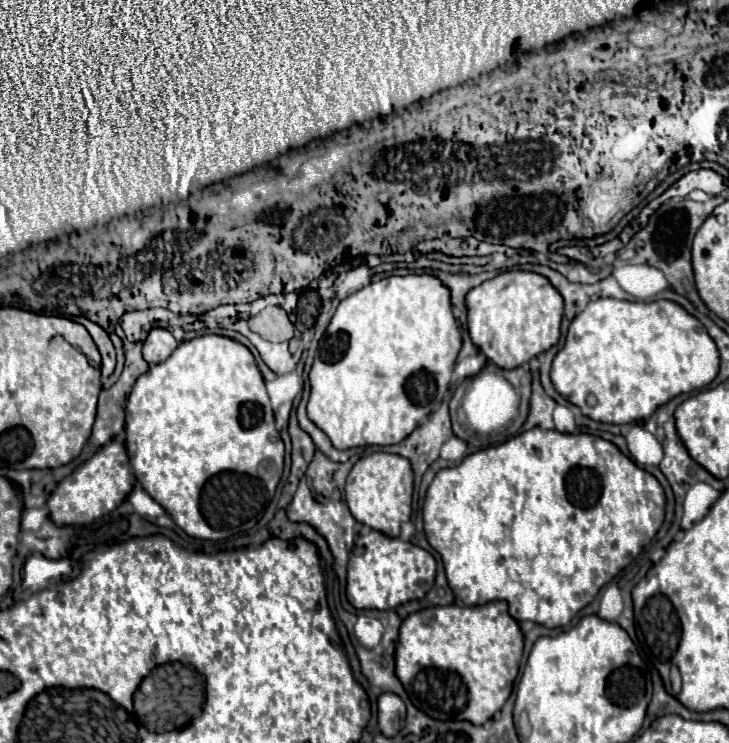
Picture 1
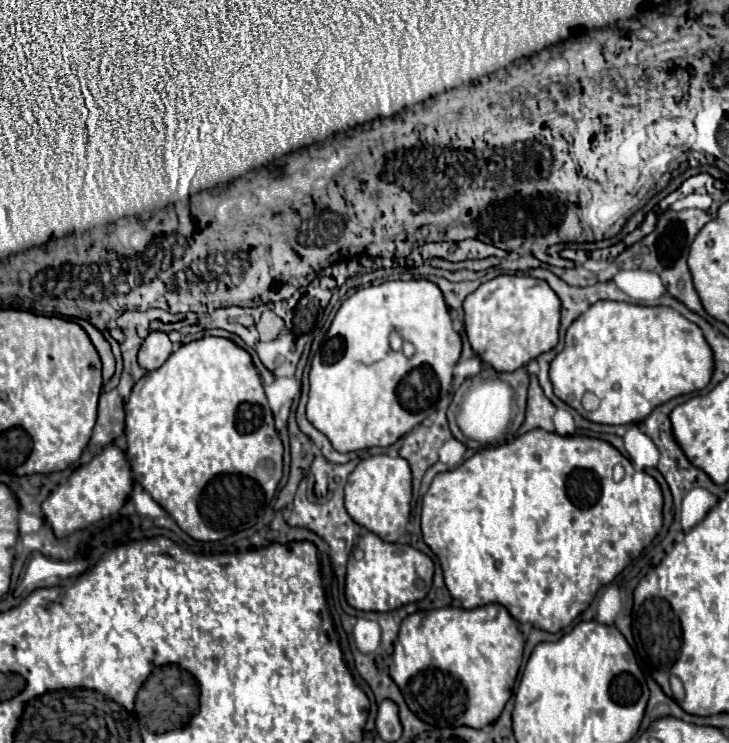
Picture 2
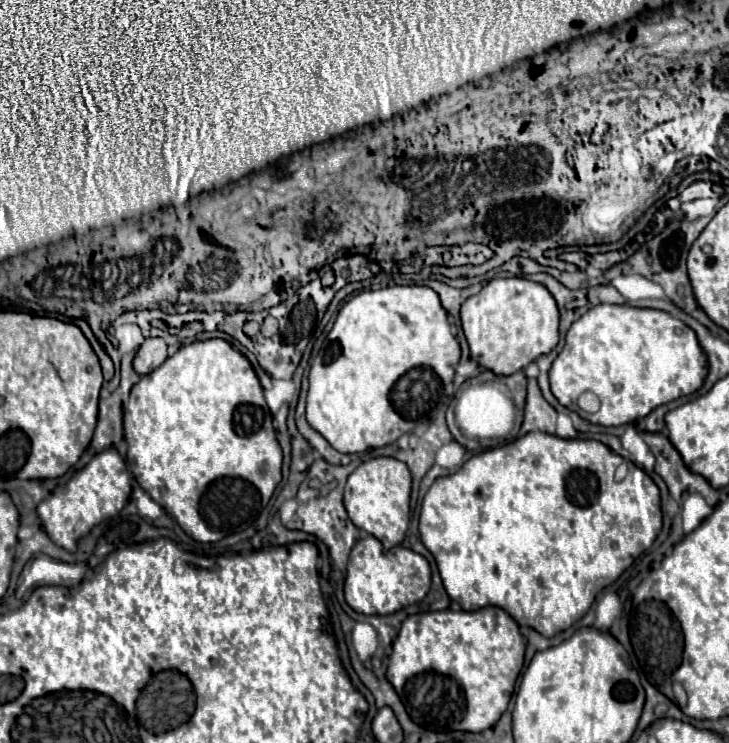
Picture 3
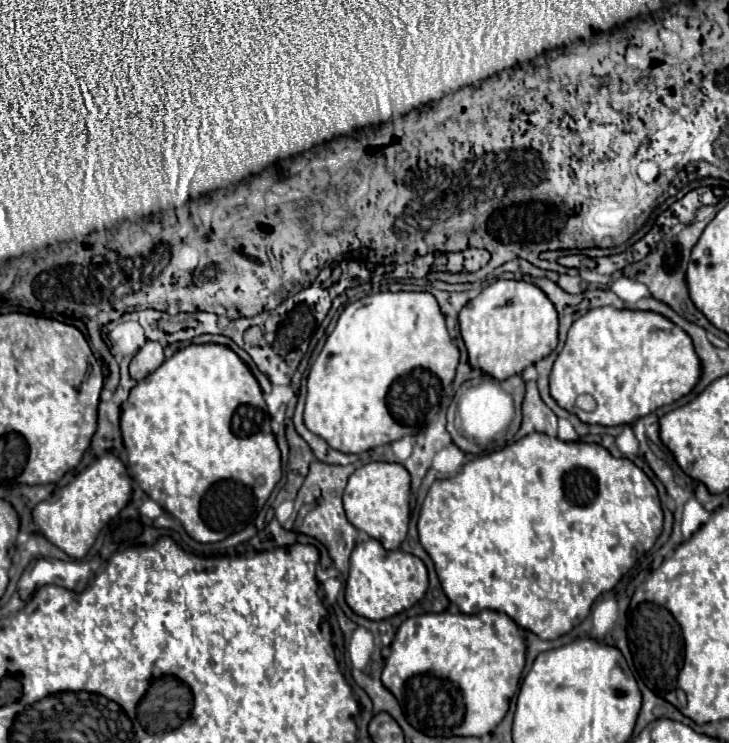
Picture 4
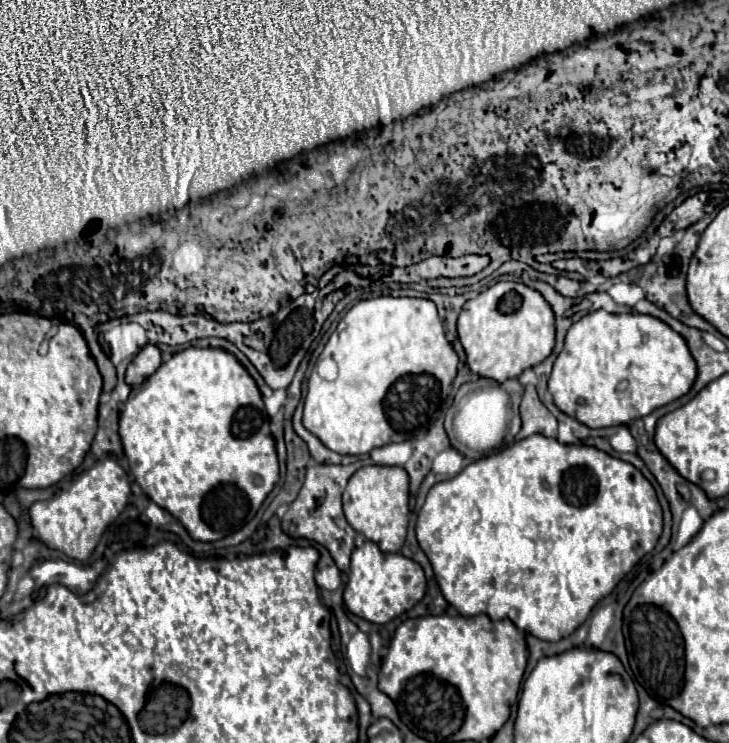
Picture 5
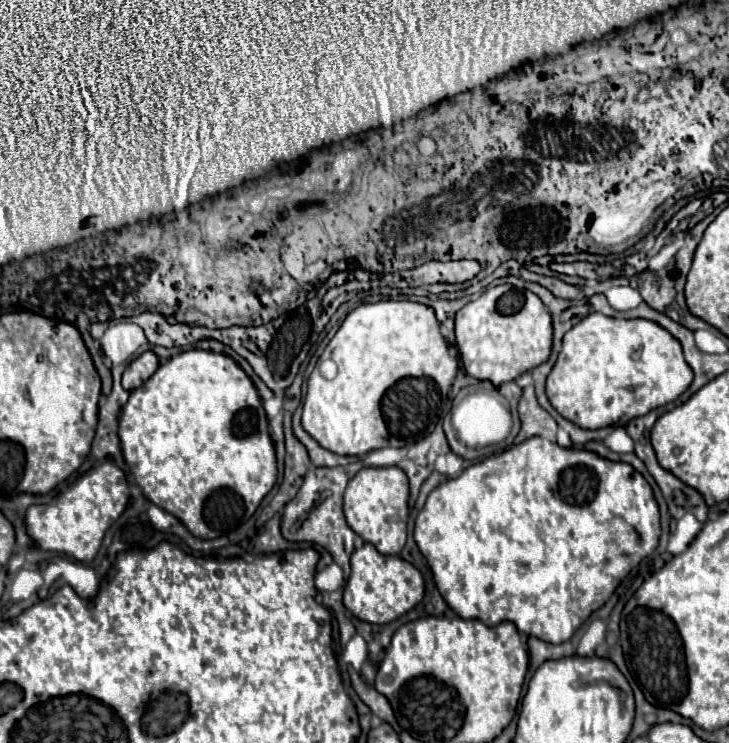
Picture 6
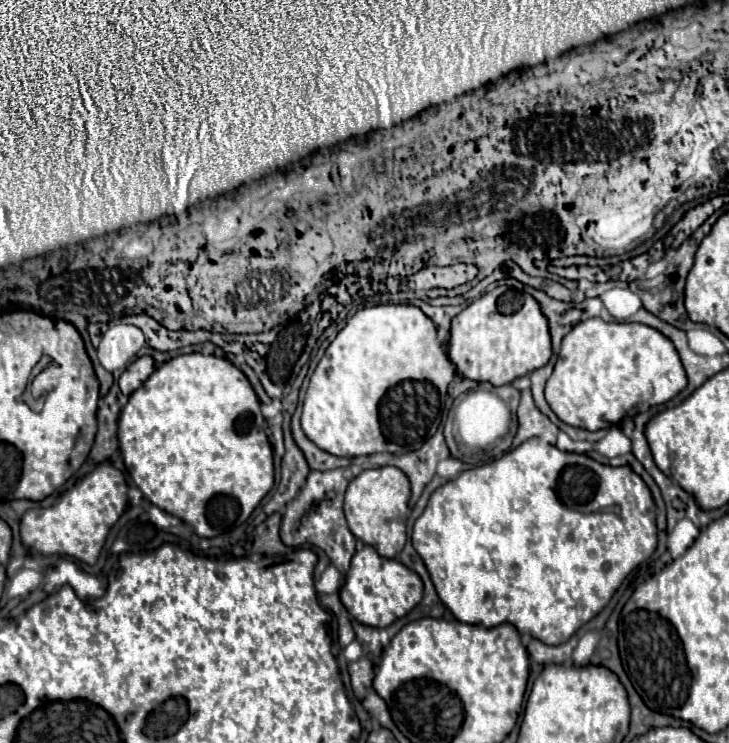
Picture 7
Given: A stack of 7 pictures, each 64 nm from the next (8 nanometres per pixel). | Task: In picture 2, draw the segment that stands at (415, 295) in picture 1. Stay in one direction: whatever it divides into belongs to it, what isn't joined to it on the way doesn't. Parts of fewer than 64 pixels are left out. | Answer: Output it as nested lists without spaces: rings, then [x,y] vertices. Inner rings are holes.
[[[410,280],[410,282],[384,282],[380,286],[370,286],[370,288],[362,288],[356,294],[352,294],[350,298],[346,298],[340,306],[340,310],[336,312],[332,326],[326,334],[326,340],[320,348],[320,352],[314,356],[312,360],[312,368],[310,368],[310,396],[308,396],[308,406],[306,406],[306,416],[308,422],[320,430],[330,444],[338,450],[338,452],[356,452],[356,450],[364,450],[364,448],[372,448],[372,446],[380,446],[386,448],[390,444],[394,444],[396,440],[400,440],[406,432],[410,432],[414,426],[418,426],[426,412],[438,404],[448,404],[452,400],[452,370],[454,364],[460,358],[460,350],[462,350],[462,342],[458,332],[454,332],[452,328],[452,320],[448,314],[448,306],[444,304],[442,292],[438,290],[436,284],[428,282],[428,280]]]

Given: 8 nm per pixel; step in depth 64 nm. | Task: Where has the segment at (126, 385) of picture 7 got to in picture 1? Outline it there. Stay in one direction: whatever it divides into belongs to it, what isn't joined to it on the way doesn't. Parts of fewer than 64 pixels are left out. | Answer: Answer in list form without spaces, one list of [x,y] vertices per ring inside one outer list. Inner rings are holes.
[[[154,328],[148,338],[144,340],[144,348],[142,348],[142,356],[148,362],[148,366],[156,366],[160,362],[164,362],[174,348],[178,346],[178,342],[174,340],[174,336],[164,330],[164,328]]]

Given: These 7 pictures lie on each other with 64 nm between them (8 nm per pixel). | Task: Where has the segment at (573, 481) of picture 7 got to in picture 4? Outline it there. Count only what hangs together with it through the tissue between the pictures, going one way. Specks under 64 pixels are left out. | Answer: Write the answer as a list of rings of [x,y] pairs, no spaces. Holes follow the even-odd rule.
[[[540,432],[528,434],[498,452],[490,452],[486,456],[470,460],[452,478],[436,480],[428,490],[428,496],[420,508],[420,518],[418,518],[420,544],[434,562],[444,594],[448,596],[450,602],[454,602],[460,608],[460,612],[476,614],[488,608],[500,614],[508,614],[520,628],[534,632],[542,640],[556,640],[568,634],[574,626],[582,624],[590,614],[594,600],[616,586],[616,582],[636,564],[636,560],[654,546],[660,532],[662,532],[662,508],[660,508],[658,492],[650,482],[650,478],[634,462],[630,462],[628,458],[614,458],[606,448],[598,444],[562,442],[558,438],[544,436]]]

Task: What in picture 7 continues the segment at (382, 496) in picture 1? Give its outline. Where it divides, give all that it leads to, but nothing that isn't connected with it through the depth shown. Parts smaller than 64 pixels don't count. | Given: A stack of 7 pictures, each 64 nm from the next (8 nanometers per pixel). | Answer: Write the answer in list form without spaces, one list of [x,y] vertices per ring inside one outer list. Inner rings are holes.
[[[384,466],[376,470],[364,470],[356,476],[346,490],[344,514],[350,532],[364,544],[376,548],[384,558],[396,558],[406,542],[406,516],[410,500],[410,482],[396,466]]]

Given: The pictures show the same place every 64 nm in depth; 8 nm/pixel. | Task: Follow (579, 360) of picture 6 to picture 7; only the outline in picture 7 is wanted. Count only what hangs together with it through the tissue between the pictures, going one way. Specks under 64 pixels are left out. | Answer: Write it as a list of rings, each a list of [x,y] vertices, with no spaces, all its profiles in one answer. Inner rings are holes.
[[[588,318],[564,336],[554,372],[546,382],[546,402],[562,422],[584,430],[602,430],[620,424],[628,416],[646,412],[650,406],[668,402],[680,390],[684,390],[684,386],[686,372],[680,364],[674,344],[666,336],[654,328],[648,328],[646,324],[608,324],[600,318]]]

